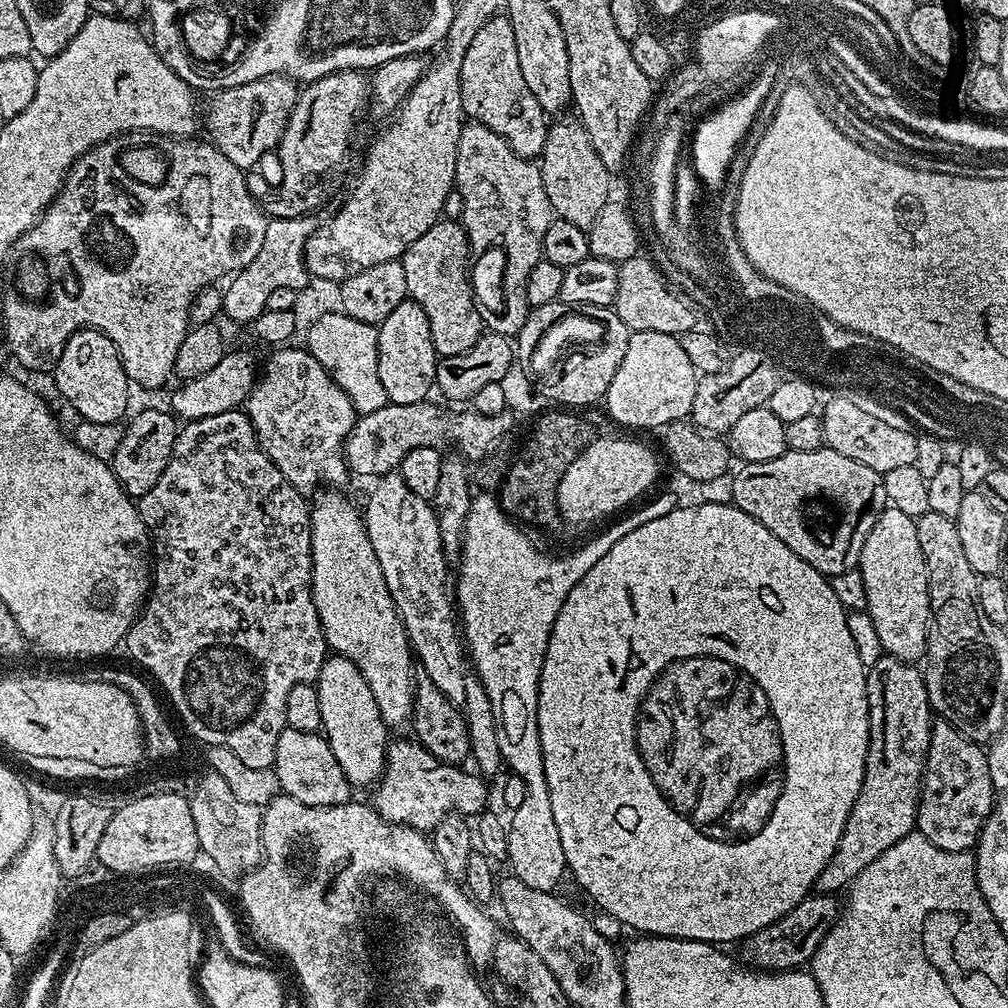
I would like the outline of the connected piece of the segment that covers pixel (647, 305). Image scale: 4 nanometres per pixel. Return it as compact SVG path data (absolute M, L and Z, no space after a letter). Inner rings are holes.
M637 254L629 260L619 261L618 294L614 307L618 318L626 322L629 333L657 332L679 338L698 324L695 301L685 291L681 291L648 254Z

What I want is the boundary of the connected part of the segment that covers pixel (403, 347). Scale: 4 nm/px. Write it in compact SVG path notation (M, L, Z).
M411 298L398 302L398 307L378 325L378 378L386 390L389 404L422 404L434 392L436 361L434 338L430 338L430 318Z

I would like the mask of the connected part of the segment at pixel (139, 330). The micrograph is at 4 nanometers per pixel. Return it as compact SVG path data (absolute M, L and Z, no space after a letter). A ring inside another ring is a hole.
M201 142L198 146L198 170L194 170L192 178L184 176L184 170L188 168L182 168L182 192L168 192L166 182L157 188L134 183L131 178L126 178L126 167L118 166L115 154L106 151L103 145L96 145L72 163L60 192L36 225L18 241L18 255L14 262L42 260L48 276L40 276L40 284L44 286L44 282L50 280L56 282L54 290L60 298L58 306L52 302L50 308L52 312L58 312L58 320L48 322L52 338L46 344L46 354L10 356L19 367L51 373L54 354L63 350L68 338L80 328L93 328L106 334L106 338L118 346L122 366L133 385L156 388L166 383L168 376L170 380L174 373L174 358L178 358L182 338L188 333L196 297L220 282L216 280L223 281L229 274L239 272L245 264L254 262L262 246L262 237L266 235L269 217L265 216L257 197L249 190L245 169L234 166L234 162L230 162L230 158L211 142ZM70 256L74 266L74 298L62 294L70 292Z

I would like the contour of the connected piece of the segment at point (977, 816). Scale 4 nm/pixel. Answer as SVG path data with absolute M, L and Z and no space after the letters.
M937 719L932 725L928 754L924 757L924 773L920 776L920 797L916 803L915 831L925 836L938 850L966 852L975 849L976 840L994 803L990 782L990 766L986 766L986 751L977 741L967 740L952 724Z

